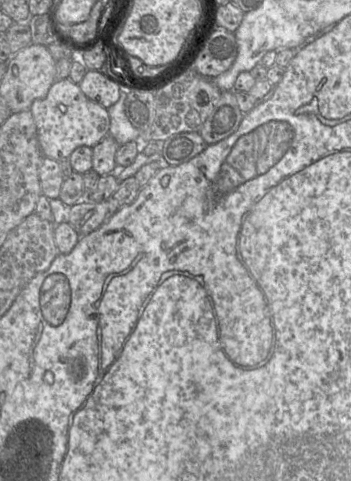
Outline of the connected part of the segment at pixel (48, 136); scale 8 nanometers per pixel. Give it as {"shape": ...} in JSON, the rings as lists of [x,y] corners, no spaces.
{"shape":[[[69,78],[56,80],[47,95],[34,100],[29,110],[34,118],[42,155],[55,161],[69,159],[79,146],[93,148],[109,132],[110,118],[107,109],[88,99],[79,84]]]}

